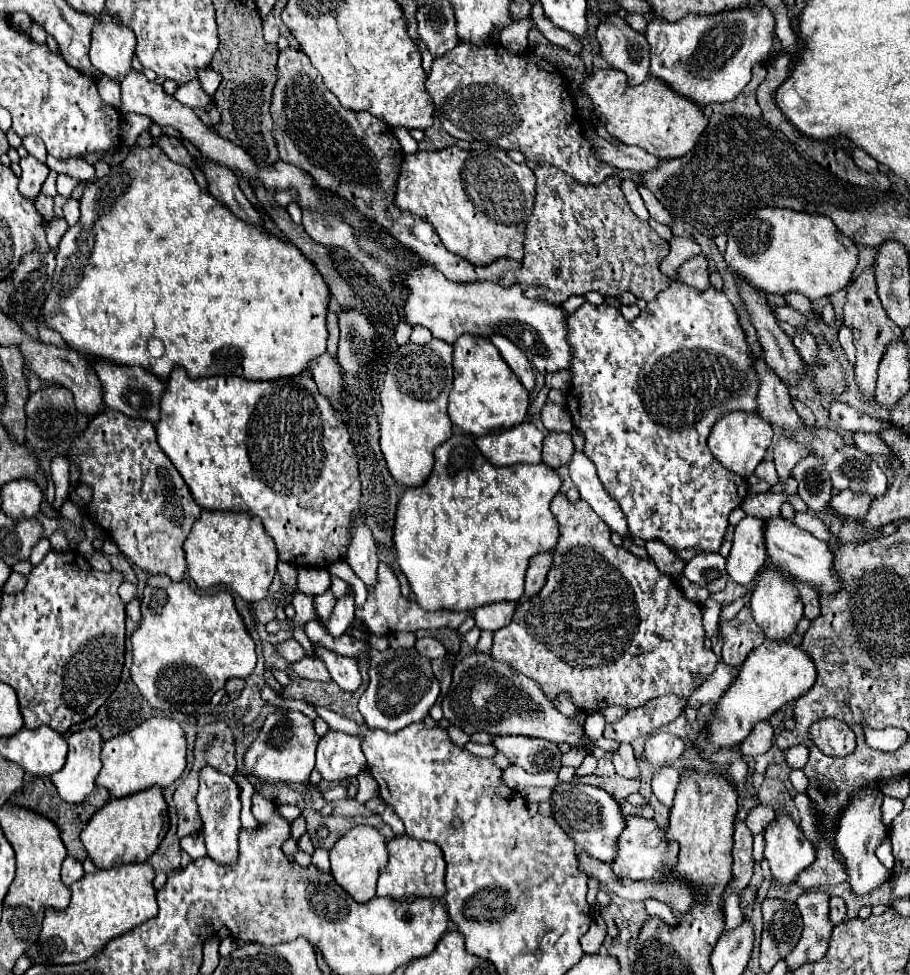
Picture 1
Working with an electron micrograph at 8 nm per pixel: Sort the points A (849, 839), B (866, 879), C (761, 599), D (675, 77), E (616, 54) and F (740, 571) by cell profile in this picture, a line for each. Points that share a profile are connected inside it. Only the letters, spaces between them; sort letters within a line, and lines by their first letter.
A B
C
D
E
F

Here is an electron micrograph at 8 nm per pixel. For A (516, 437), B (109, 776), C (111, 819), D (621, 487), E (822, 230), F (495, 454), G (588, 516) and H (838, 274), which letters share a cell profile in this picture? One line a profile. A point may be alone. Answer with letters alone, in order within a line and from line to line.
A F
B
C
D
E H
G

